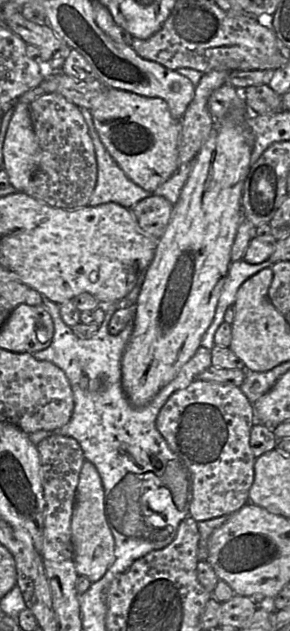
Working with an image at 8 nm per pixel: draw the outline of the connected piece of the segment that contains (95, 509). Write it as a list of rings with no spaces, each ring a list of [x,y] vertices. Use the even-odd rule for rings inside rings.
[[[87,460],[84,461],[79,474],[71,518],[71,537],[78,575],[87,577],[92,583],[100,580],[114,561],[115,543],[105,517],[101,477],[94,464]]]

